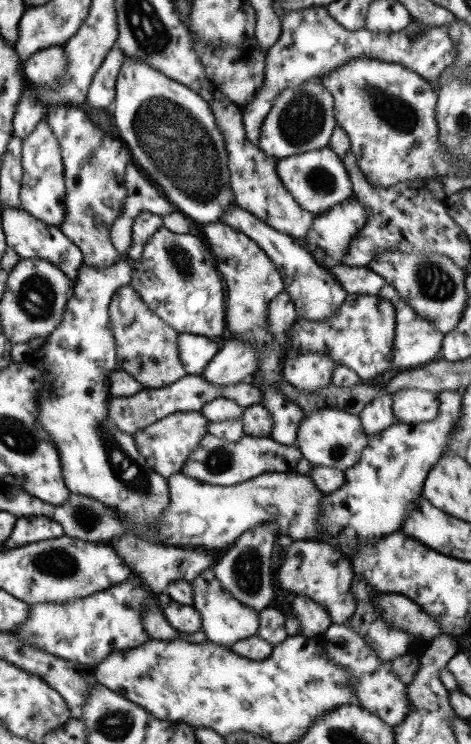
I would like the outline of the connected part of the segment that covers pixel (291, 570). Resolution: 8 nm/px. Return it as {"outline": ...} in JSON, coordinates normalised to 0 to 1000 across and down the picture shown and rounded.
{"outline":[[[622,727],[603,738],[599,753],[582,762],[580,780],[592,790],[645,800],[692,816],[705,839],[732,839],[756,823],[756,805],[747,800],[754,769],[752,757],[722,738],[684,727]]]}

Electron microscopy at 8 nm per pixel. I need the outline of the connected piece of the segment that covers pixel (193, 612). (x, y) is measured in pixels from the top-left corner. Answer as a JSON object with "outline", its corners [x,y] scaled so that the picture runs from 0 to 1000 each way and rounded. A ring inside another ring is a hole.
{"outline":[[[355,796],[333,800],[333,804],[335,815],[359,841],[393,852],[427,848],[431,841],[427,825],[410,813],[374,809]]]}

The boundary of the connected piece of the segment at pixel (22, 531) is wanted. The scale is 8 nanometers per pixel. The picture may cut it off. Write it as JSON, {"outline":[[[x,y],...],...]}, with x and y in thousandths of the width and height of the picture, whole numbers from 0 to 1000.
{"outline":[[[98,694],[36,695],[13,737],[42,737],[64,728],[123,723],[136,719],[134,707]]]}

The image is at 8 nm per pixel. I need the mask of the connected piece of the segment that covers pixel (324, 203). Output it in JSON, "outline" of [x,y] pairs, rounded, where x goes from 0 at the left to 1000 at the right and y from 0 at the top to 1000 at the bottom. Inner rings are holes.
{"outline":[[[696,198],[590,214],[586,231],[637,278],[669,289],[752,265],[749,247],[728,215]]]}

